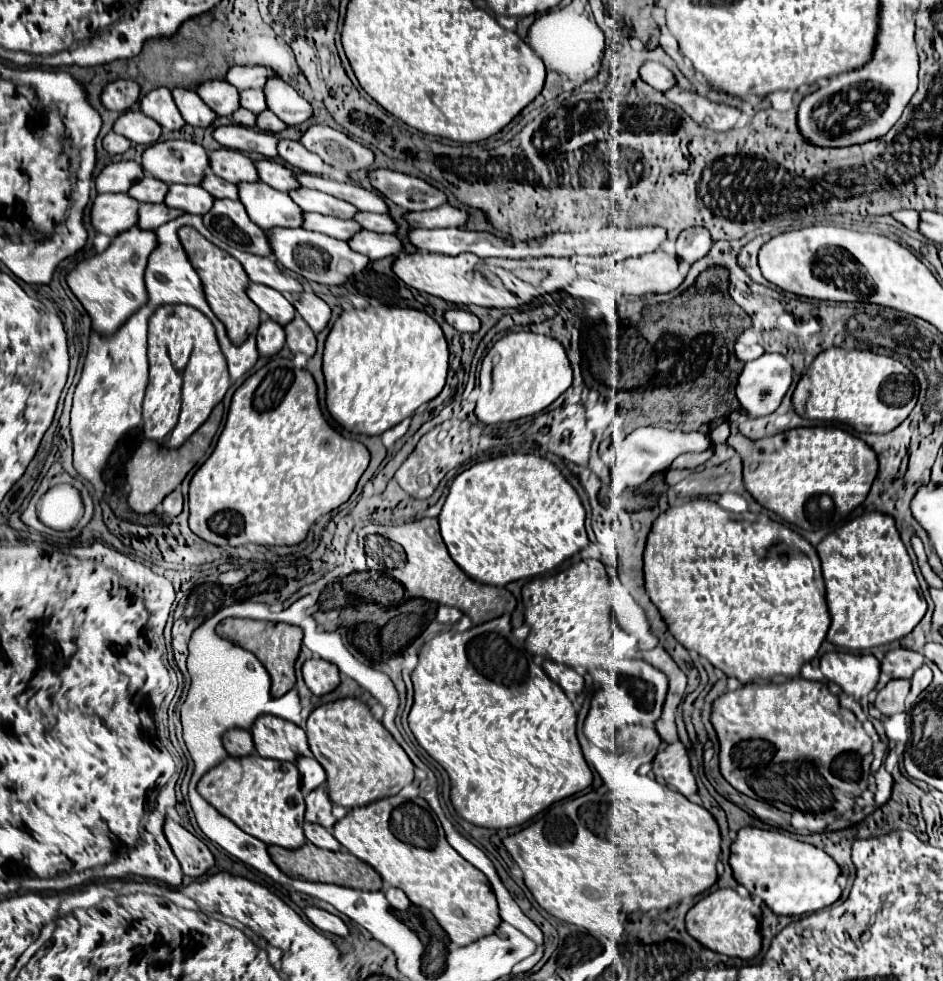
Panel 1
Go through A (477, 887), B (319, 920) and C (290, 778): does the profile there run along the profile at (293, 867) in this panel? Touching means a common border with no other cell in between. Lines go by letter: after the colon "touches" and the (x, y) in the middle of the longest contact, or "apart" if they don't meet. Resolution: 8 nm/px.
A: touches (367, 864)
B: apart
C: touches (287, 848)

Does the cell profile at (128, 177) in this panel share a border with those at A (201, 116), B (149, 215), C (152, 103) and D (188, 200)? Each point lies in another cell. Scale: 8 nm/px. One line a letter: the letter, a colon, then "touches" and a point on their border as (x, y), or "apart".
A: apart
B: apart
C: apart
D: apart

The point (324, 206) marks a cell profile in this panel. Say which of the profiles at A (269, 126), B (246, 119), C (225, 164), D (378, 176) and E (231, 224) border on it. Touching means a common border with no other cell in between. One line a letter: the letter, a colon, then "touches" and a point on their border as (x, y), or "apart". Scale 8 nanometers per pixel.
A: apart
B: apart
C: apart
D: apart
E: apart

